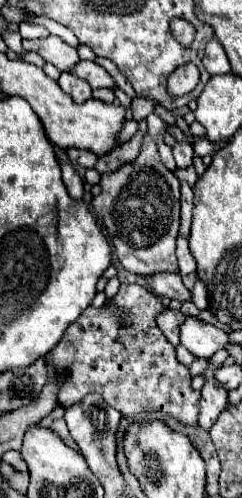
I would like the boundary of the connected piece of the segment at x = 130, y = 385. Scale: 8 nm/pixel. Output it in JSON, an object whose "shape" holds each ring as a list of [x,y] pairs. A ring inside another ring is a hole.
{"shape":[[[138,283],[120,285],[118,293],[104,307],[90,305],[66,329],[58,345],[44,355],[46,365],[52,365],[56,373],[64,373],[58,391],[60,405],[66,409],[82,401],[86,393],[100,393],[124,417],[140,419],[140,415],[162,413],[182,425],[196,425],[200,391],[190,387],[188,367],[176,359],[174,345],[168,343],[156,325],[162,309],[166,309],[162,301]],[[120,315],[130,317],[130,321],[122,323]]]}

